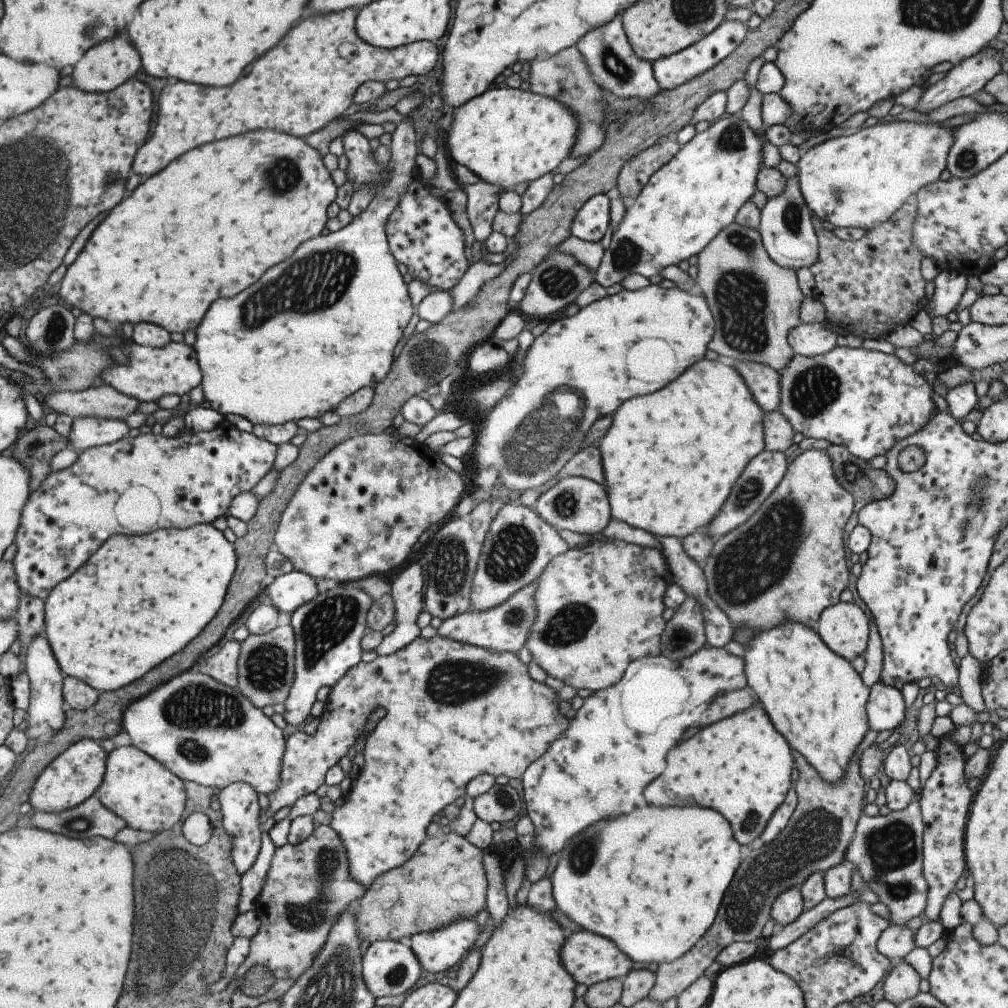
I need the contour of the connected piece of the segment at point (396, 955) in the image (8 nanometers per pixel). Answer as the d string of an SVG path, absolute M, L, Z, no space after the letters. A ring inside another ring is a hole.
M374 941L366 944L363 948L361 963L363 981L375 998L391 996L395 999L399 997L415 984L421 974L420 965L413 952L407 946L399 944L398 941Z

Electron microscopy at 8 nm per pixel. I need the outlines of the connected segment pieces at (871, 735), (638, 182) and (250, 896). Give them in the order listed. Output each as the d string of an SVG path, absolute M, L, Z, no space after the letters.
M870 729L862 737L859 745L856 746L848 766L835 783L827 783L819 774L804 761L803 756L796 751L791 750L794 767L797 768L799 778L795 782L793 791L796 793L796 808L787 826L779 832L779 835L771 840L768 844L756 845L743 860L740 861L739 867L723 896L722 904L719 906L714 922L711 927L695 942L695 945L688 951L679 956L676 960L669 963L661 963L657 966L654 973L654 986L651 988L649 995L650 1000L662 1003L671 997L679 995L685 988L688 988L703 972L714 962L720 951L729 944L742 941L753 943L761 937L762 928L770 918L770 909L772 908L775 898L786 889L799 887L812 873L825 872L830 867L844 862L844 853L853 837L855 826L861 817L861 804L863 804L863 780L859 775L859 760L861 754L875 743L875 732Z
M667 140L644 149L632 157L619 172L616 186L625 203L635 199L653 172L664 166L678 151L680 144Z
M261 831L260 849L256 860L247 872L240 875L240 894L237 901L236 915L255 910L256 900L266 880L267 870L271 865L271 858L275 849L269 834Z

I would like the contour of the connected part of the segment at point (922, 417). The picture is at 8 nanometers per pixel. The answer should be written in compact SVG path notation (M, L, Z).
M834 347L823 355L813 357L803 357L793 354L792 358L783 366L779 374L779 405L777 410L781 412L781 415L787 420L787 423L792 427L794 433L799 433L803 435L803 437L815 440L828 440L832 445L843 446L851 455L863 461L868 461L877 455L884 455L891 449L891 446L893 446L896 441L918 432L931 418L931 410L935 407L931 399L931 386L929 386L920 375L916 374L911 366L900 362L892 352L883 354L881 352L864 350L862 347Z

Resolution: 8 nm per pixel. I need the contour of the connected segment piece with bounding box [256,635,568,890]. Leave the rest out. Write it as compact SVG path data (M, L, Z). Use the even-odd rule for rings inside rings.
M435 635L432 638L429 639L423 639L418 636L418 638L415 638L410 644L407 644L407 647L404 647L402 650L399 650L398 652L395 652L391 655L378 655L377 658L375 658L372 662L369 663L363 663L359 662L354 668L351 668L349 672L346 673L346 676L343 679L340 679L332 688L331 692L328 696L327 702L324 704L323 713L321 714L319 725L317 726L317 729L313 734L305 734L305 732L295 732L295 734L291 734L285 740L284 742L284 752L283 757L281 760L281 767L280 767L280 774L279 774L279 785L278 788L271 793L268 793L267 800L269 801L269 804L267 804L267 808L265 810L260 810L258 813L257 823L260 825L264 823L266 820L269 820L269 818L272 818L273 815L281 810L281 808L285 807L291 807L300 797L303 797L304 795L315 793L315 790L317 787L319 787L324 782L324 775L327 773L327 770L331 767L336 765L336 763L339 761L339 759L343 755L351 755L352 754L352 746L356 742L356 739L360 736L361 732L363 731L363 726L367 720L367 717L369 716L370 712L377 708L377 707L383 707L385 711L387 711L387 714L377 722L375 728L367 735L366 737L366 744L364 751L362 752L362 759L364 760L363 765L360 767L359 772L357 774L357 778L353 780L351 783L351 788L349 788L349 792L347 792L346 796L343 797L343 804L341 806L337 806L334 808L334 811L332 812L331 816L331 822L329 822L328 828L331 828L331 831L339 838L340 844L343 844L344 852L346 853L346 860L348 863L348 876L350 877L351 881L354 881L356 884L359 884L363 889L367 890L372 886L372 883L384 873L387 873L388 871L391 871L392 869L398 868L399 866L402 866L403 864L407 863L407 860L411 859L411 856L414 856L414 853L420 848L420 845L423 843L423 840L426 840L426 829L429 823L431 823L433 820L437 819L437 812L443 811L443 808L446 808L448 804L451 804L452 802L455 802L457 798L464 797L466 795L466 787L467 784L473 779L477 777L477 774L489 774L491 777L495 778L497 776L506 776L508 779L516 779L520 778L521 774L525 771L525 768L531 764L531 762L534 762L543 752L547 751L547 748L564 732L565 729L567 729L568 720L564 718L563 715L559 714L557 711L557 703L559 700L556 697L556 692L554 692L552 689L545 686L543 683L537 683L531 678L529 678L527 672L526 672L526 666L525 664L521 663L518 658L515 656L515 654L503 654L503 653L497 653L492 651L487 651L475 646L465 645L453 640L448 640L442 637L439 637ZM375 740L383 740L384 741L384 747L382 749L375 748Z

